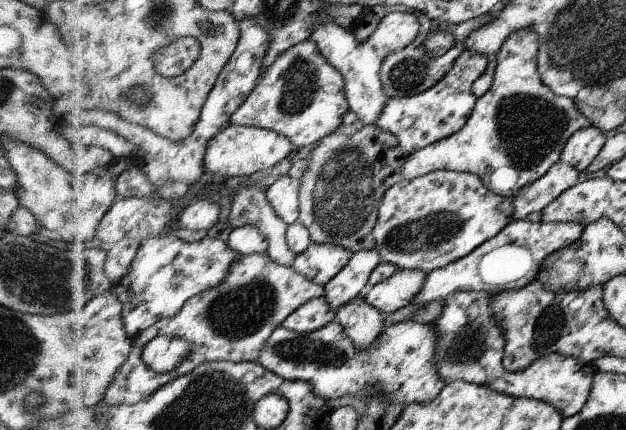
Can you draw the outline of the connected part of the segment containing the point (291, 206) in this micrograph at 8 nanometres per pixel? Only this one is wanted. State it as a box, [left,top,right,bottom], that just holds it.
[269,174,304,224]

